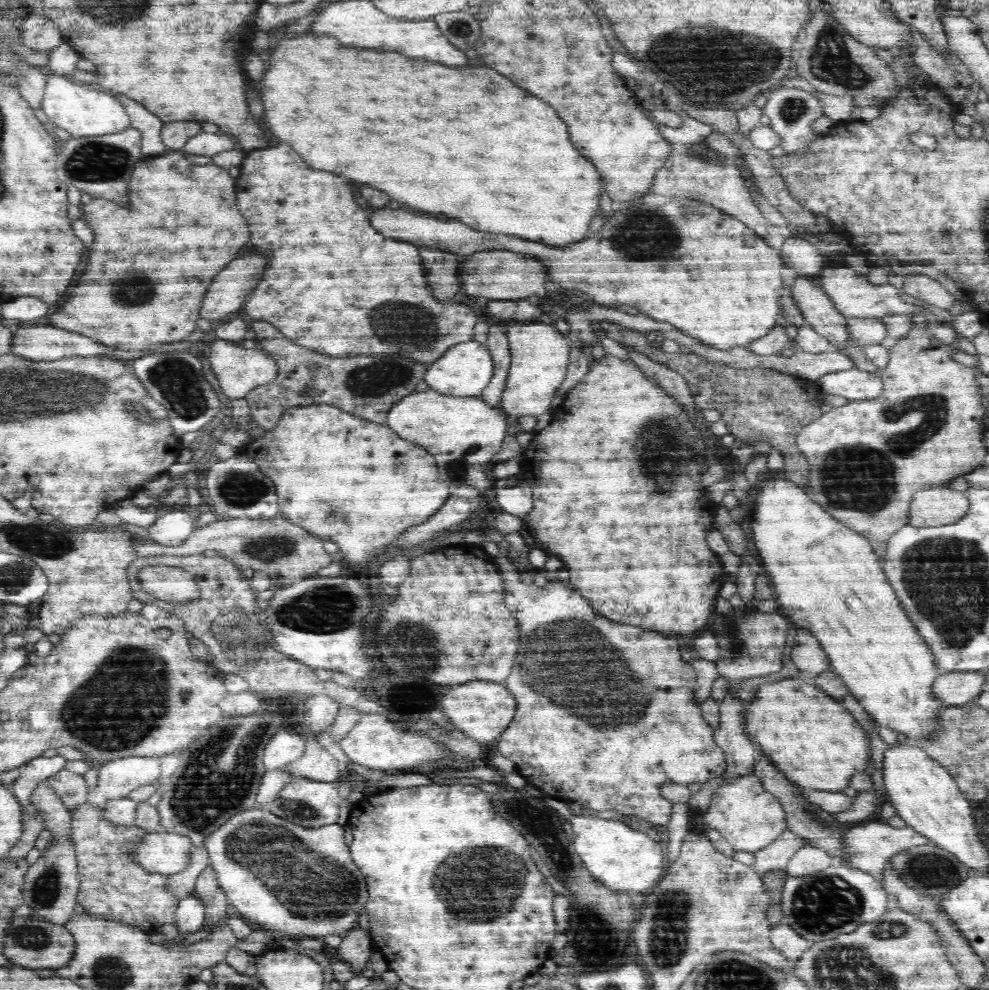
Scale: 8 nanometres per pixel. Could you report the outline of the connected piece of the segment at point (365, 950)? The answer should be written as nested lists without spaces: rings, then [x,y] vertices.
[[[356,926],[344,935],[340,946],[335,949],[336,956],[341,962],[350,964],[356,972],[360,972],[369,962],[372,949],[370,935],[367,935],[360,926]]]

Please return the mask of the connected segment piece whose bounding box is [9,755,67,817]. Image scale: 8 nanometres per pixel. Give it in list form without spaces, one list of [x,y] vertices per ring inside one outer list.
[[[41,755],[39,758],[30,760],[21,770],[21,775],[9,787],[25,810],[25,816],[32,815],[31,796],[32,792],[38,788],[38,784],[47,782],[54,774],[63,770],[66,762],[66,758],[61,755],[53,758],[44,758]]]

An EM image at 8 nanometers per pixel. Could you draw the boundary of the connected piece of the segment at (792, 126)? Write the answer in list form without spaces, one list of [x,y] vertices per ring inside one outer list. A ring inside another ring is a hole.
[[[787,84],[773,87],[769,91],[763,114],[766,114],[770,119],[769,125],[778,134],[780,139],[779,146],[786,155],[801,153],[806,150],[806,146],[810,146],[820,136],[810,126],[812,126],[812,122],[816,118],[822,116],[822,103],[811,93],[802,89],[790,87]]]

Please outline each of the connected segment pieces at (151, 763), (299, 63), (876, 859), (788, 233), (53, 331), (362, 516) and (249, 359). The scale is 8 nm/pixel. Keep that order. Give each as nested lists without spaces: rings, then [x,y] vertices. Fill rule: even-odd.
[[[132,757],[113,760],[108,763],[98,765],[100,772],[98,774],[97,785],[95,788],[88,790],[87,804],[104,808],[107,802],[113,799],[126,798],[132,790],[152,784],[154,780],[166,777],[162,774],[163,758],[160,757]]]
[[[304,34],[296,40],[282,40],[274,50],[274,54],[270,56],[268,72],[262,80],[262,88],[264,88],[262,102],[266,110],[266,126],[282,142],[288,142],[310,168],[336,172],[356,182],[370,184],[390,194],[394,200],[408,204],[414,210],[422,210],[430,214],[444,212],[448,214],[448,218],[462,218],[462,222],[470,222],[474,230],[514,234],[526,240],[544,242],[548,246],[566,246],[570,242],[580,242],[582,238],[586,238],[586,230],[590,230],[590,218],[594,218],[594,206],[598,206],[600,202],[604,184],[598,178],[598,170],[594,170],[594,166],[590,166],[590,162],[582,154],[578,154],[578,150],[572,146],[566,125],[562,124],[558,114],[550,110],[550,105],[546,106],[546,102],[542,102],[540,97],[526,94],[511,79],[502,76],[497,70],[486,68],[484,65],[476,65],[476,68],[466,65],[466,70],[454,70],[438,64],[406,58],[394,52],[344,48],[334,38],[326,38],[326,36],[312,38],[310,34]],[[490,84],[496,84],[496,88],[492,90]]]
[[[869,821],[858,826],[850,825],[842,836],[842,852],[845,856],[845,864],[870,874],[876,881],[883,884],[882,870],[888,859],[906,847],[922,846],[929,842],[930,840],[924,834],[920,834],[912,826],[895,828],[888,823]]]
[[[686,156],[672,158],[672,170],[666,172],[659,167],[654,172],[649,183],[650,194],[662,194],[665,196],[680,196],[680,198],[702,199],[702,202],[709,202],[712,206],[726,210],[728,214],[733,214],[746,225],[752,227],[756,233],[766,239],[777,250],[782,250],[782,244],[786,238],[796,236],[796,232],[788,227],[772,225],[764,214],[758,209],[752,200],[750,192],[744,186],[744,178],[740,175],[740,170],[736,164],[714,165],[702,160],[690,160]]]
[[[54,326],[19,328],[10,340],[10,352],[27,359],[51,361],[70,356],[99,356],[110,348],[80,334]]]
[[[328,403],[286,410],[272,432],[266,432],[254,444],[244,443],[237,449],[237,454],[254,461],[254,464],[258,465],[258,469],[273,481],[275,492],[278,492],[278,508],[286,520],[291,524],[298,525],[299,528],[306,529],[309,534],[324,539],[324,541],[337,543],[340,548],[338,551],[340,558],[348,562],[350,566],[362,566],[362,562],[370,562],[370,558],[374,558],[374,554],[378,554],[378,550],[382,550],[382,546],[386,546],[386,542],[390,542],[390,538],[398,538],[398,534],[404,534],[410,526],[416,526],[418,522],[426,522],[426,518],[430,518],[430,514],[436,514],[444,506],[446,498],[449,498],[452,492],[448,486],[442,486],[441,473],[438,472],[437,464],[434,464],[434,457],[429,451],[426,452],[424,447],[416,446],[414,443],[400,438],[386,424],[381,425],[358,418],[357,415],[350,414]]]
[[[218,338],[216,342],[212,342],[209,361],[224,395],[230,400],[245,398],[257,388],[256,386],[268,384],[278,374],[278,365],[262,350],[246,349],[240,343],[235,344]]]

